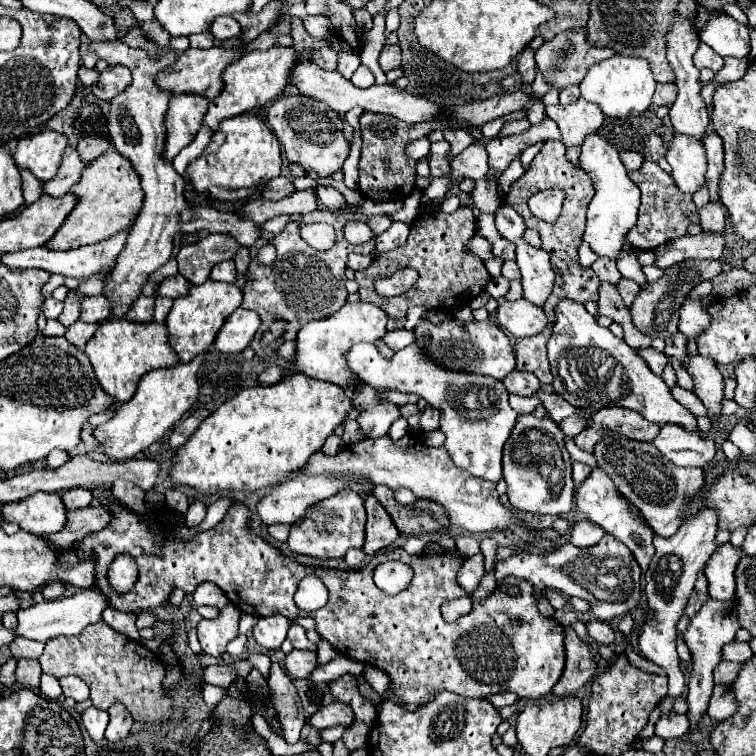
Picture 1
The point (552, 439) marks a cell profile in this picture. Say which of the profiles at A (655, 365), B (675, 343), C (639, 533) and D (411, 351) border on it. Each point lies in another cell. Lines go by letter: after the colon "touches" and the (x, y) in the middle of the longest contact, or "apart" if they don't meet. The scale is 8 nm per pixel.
A: apart
B: apart
C: touches (573, 494)
D: touches (503, 446)

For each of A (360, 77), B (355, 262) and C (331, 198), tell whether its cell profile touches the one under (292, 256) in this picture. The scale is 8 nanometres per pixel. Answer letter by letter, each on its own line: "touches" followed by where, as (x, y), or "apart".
A: apart
B: touches (357, 253)
C: touches (334, 210)

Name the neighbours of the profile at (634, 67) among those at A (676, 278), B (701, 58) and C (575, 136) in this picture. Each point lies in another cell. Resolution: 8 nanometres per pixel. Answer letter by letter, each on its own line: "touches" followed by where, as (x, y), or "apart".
A: apart
B: apart
C: touches (594, 103)

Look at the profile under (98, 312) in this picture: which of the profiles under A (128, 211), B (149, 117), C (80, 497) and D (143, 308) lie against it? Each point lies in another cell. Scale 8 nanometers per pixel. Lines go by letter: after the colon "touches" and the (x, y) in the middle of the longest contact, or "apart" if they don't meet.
A: apart
B: touches (109, 303)
C: apart
D: apart

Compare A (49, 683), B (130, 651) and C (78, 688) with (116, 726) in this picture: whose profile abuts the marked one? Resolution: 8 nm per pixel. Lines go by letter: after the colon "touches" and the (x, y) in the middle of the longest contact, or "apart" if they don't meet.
A: apart
B: touches (125, 707)
C: apart

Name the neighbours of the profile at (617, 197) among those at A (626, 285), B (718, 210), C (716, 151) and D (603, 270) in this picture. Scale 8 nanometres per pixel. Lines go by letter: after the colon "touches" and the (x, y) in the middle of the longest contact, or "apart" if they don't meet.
A: apart
B: apart
C: apart
D: touches (607, 256)

